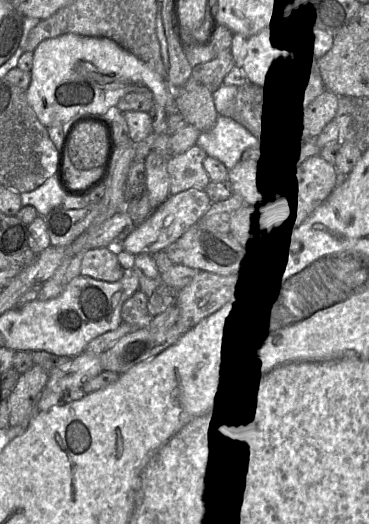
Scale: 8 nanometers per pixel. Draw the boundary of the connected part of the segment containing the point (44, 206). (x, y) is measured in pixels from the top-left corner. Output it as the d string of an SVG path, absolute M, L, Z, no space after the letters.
M59 170L38 188L21 193L21 201L23 206L33 206L39 215L46 216L57 206L62 206L66 196L74 194L66 186Z

